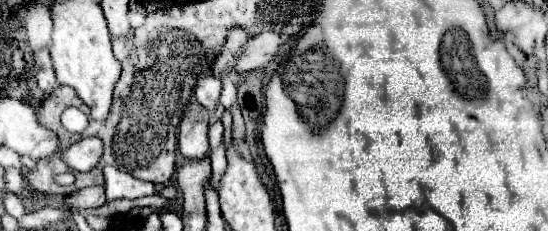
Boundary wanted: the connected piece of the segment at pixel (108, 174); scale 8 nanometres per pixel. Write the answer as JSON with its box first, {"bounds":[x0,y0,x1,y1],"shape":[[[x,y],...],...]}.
{"bounds":[103,166,155,200],"shape":[[[105,166],[103,176],[105,176],[105,196],[107,196],[107,200],[117,200],[117,198],[131,198],[133,200],[133,198],[155,194],[155,188],[153,188],[151,182],[137,180],[129,174],[115,170],[113,166]]]}

